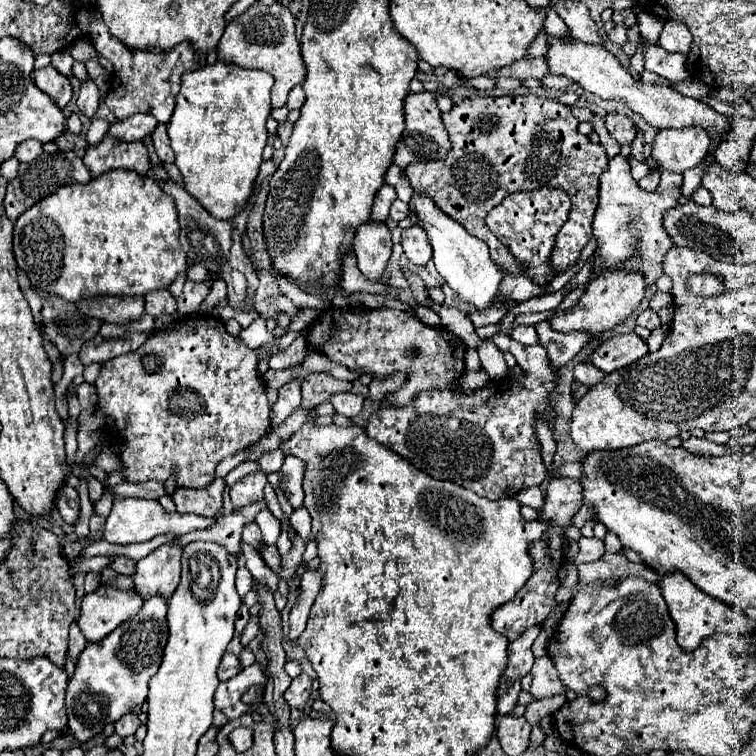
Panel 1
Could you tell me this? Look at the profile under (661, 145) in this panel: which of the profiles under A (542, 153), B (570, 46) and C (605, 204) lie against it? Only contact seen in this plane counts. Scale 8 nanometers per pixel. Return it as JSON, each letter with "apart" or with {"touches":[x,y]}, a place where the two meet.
{"A":"apart","B":{"touches":[689,126]},"C":{"touches":[670,171]}}

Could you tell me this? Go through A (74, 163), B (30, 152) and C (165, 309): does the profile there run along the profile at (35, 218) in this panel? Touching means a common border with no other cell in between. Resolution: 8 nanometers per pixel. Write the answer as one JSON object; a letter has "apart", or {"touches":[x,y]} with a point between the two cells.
{"A":{"touches":[50,194]},"B":"apart","C":{"touches":[155,290]}}

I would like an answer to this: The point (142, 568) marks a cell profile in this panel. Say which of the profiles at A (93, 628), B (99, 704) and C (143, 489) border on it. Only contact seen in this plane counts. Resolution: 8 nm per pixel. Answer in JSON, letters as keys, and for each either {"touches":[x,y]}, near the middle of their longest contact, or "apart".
{"A":{"touches":[139,594]},"B":{"touches":[156,595]},"C":"apart"}

